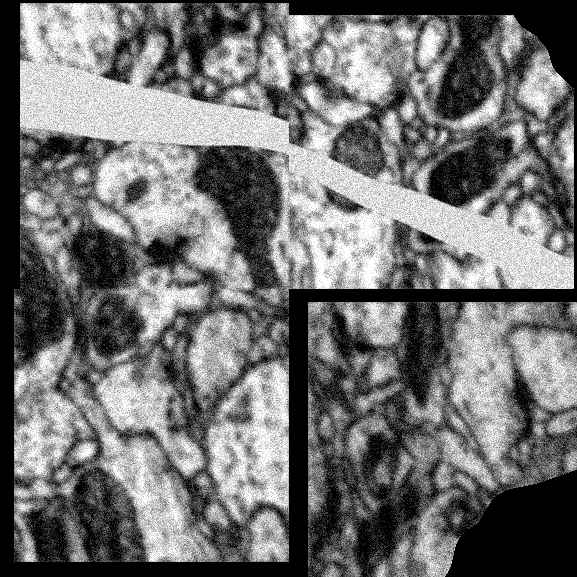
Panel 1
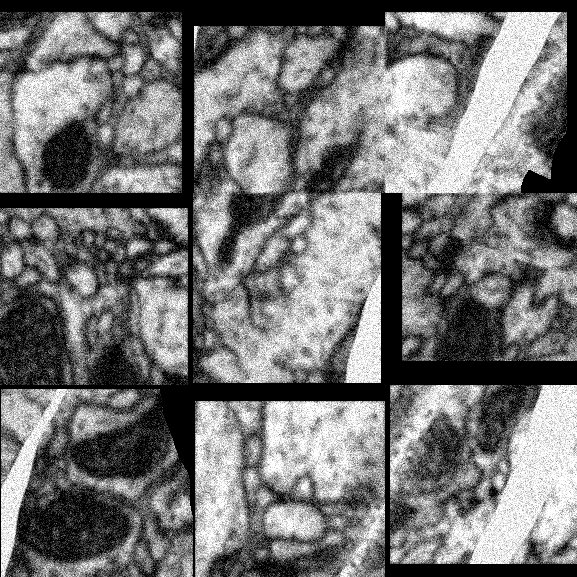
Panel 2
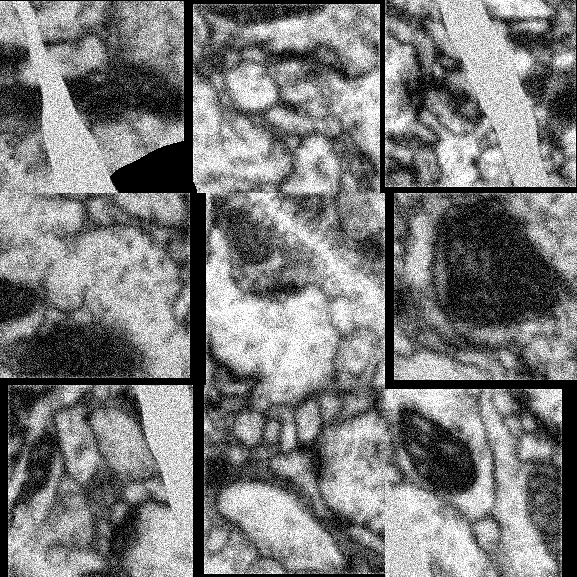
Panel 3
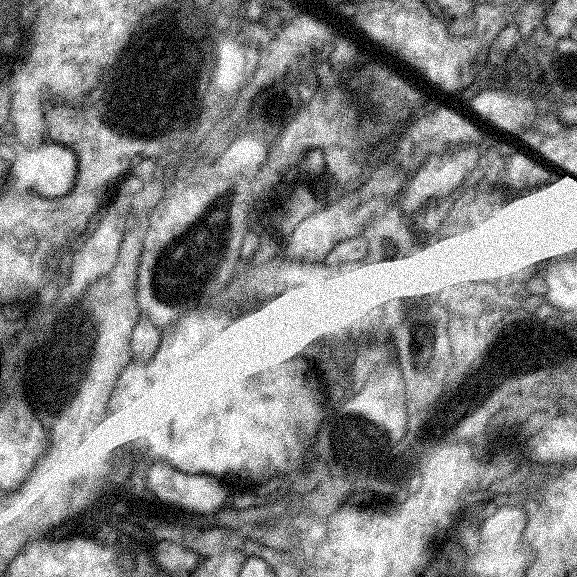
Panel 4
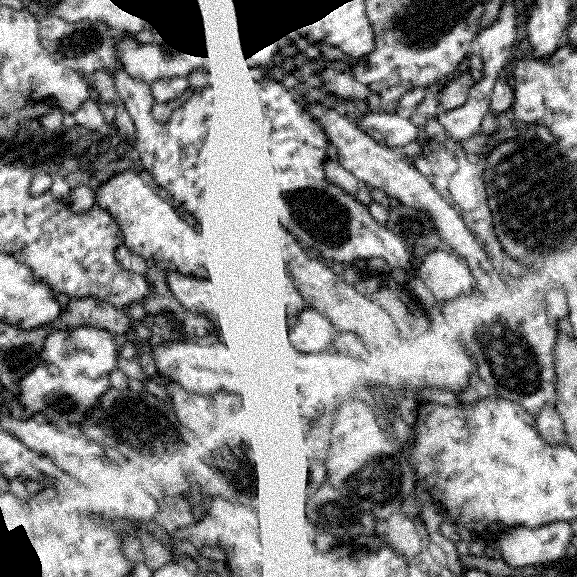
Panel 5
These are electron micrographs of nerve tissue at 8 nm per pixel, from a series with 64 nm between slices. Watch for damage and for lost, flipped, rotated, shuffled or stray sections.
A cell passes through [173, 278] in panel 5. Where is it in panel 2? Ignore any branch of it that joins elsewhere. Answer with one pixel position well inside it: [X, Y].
[522, 323]

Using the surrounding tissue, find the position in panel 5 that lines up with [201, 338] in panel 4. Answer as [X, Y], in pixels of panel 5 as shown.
[496, 426]

